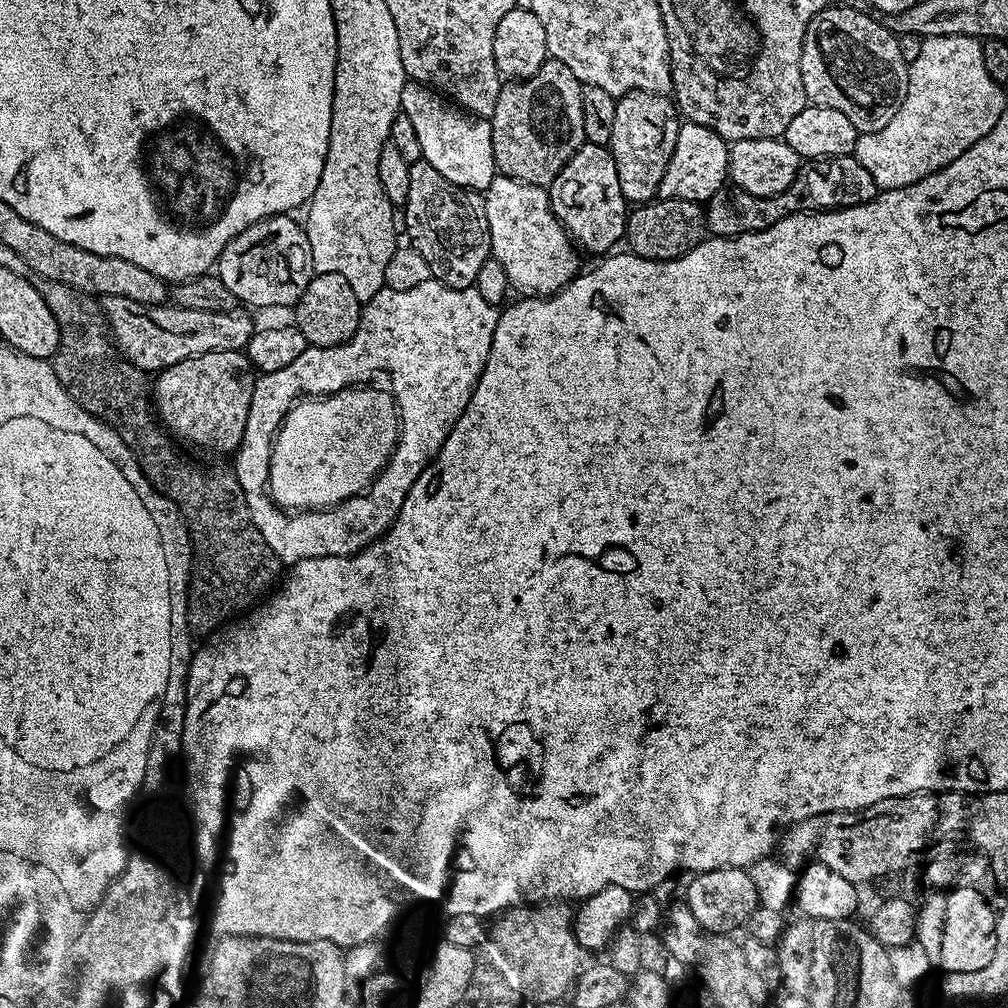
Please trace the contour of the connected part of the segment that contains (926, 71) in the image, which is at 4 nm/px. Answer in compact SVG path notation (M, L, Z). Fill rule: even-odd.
M974 36L922 40L918 58L908 65L908 89L898 114L880 132L862 132L856 138L856 160L870 170L877 189L905 188L933 176L994 130L1006 110L1005 89L986 74L983 49Z

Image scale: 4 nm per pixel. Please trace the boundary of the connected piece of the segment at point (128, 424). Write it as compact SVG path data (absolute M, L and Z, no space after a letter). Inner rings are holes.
M36 276L34 283L46 306L50 306L50 314L54 314L54 322L58 326L58 346L56 353L50 358L58 381L62 382L74 402L78 402L102 422L112 425L113 430L121 436L122 442L126 442L152 488L174 502L184 519L184 525L188 527L192 540L192 574L188 577L188 631L200 638L207 637L233 618L259 605L273 591L274 585L282 576L281 562L274 550L266 546L266 538L262 538L260 528L254 526L246 494L235 471L231 467L204 469L202 465L180 456L181 449L162 427L154 411L150 399L150 380L144 369L114 354L114 344L110 339L108 325L104 322L101 305L87 292L79 292L45 276Z

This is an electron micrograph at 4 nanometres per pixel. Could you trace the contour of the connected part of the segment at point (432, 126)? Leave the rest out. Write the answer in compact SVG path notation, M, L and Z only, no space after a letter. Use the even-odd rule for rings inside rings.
M405 83L400 99L400 111L414 122L418 142L422 142L422 157L450 182L463 188L483 190L497 176L492 145L492 126L483 116L473 116L451 99L445 98L427 84Z

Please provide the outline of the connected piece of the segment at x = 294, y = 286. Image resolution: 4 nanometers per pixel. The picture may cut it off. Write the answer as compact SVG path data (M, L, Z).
M288 214L266 216L242 229L226 242L214 268L229 297L256 308L284 308L295 305L310 279L308 235L301 221Z

